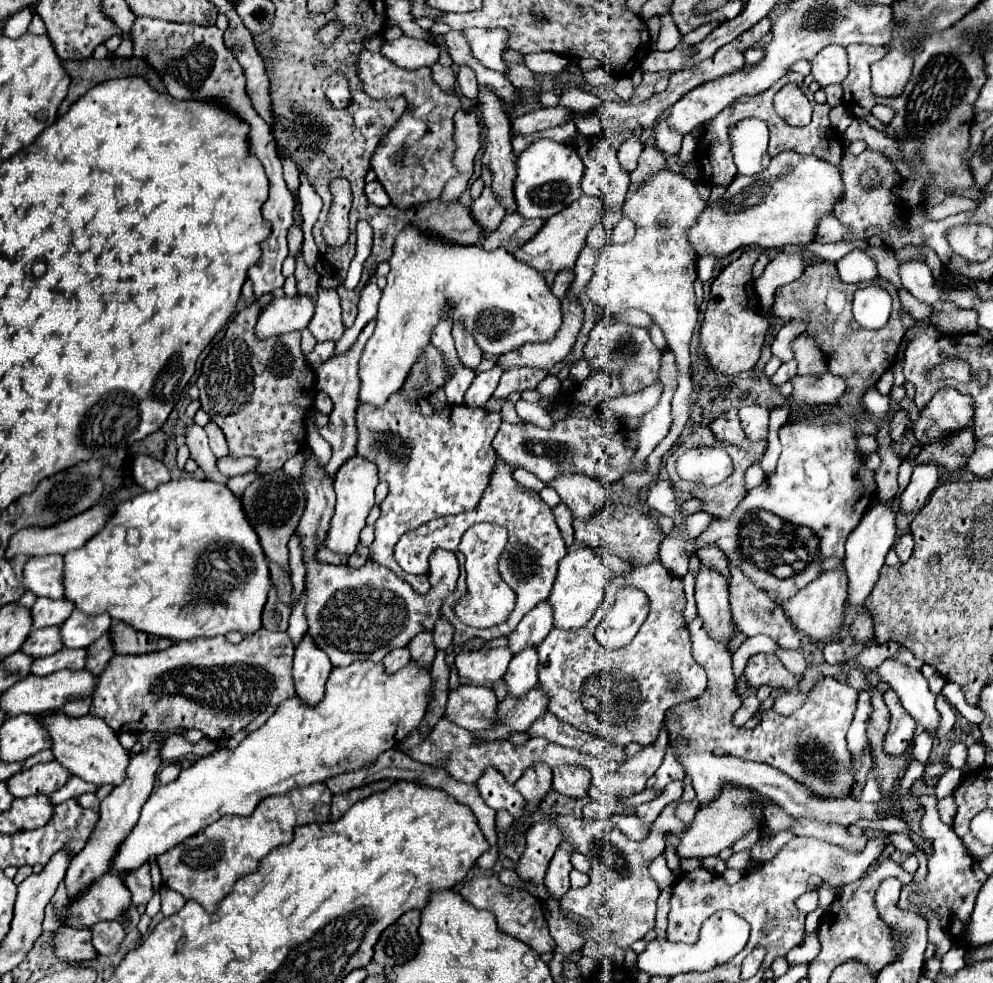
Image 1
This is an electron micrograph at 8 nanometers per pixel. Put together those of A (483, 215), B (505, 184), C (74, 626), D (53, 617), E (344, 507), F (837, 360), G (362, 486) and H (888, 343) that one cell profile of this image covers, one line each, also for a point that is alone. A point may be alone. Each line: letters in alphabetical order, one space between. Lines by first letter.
A
B
C
D
E G
F H

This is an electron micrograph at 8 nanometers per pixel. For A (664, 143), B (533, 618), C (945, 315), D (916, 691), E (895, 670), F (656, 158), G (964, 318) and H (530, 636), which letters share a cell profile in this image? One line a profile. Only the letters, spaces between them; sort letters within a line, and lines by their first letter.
A
B H
C G
D E
F

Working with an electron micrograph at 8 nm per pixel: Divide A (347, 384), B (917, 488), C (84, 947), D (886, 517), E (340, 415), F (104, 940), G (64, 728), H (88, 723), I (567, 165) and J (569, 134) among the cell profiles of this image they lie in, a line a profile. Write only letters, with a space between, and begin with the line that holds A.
A E
B
C
D
F
G H
I
J

